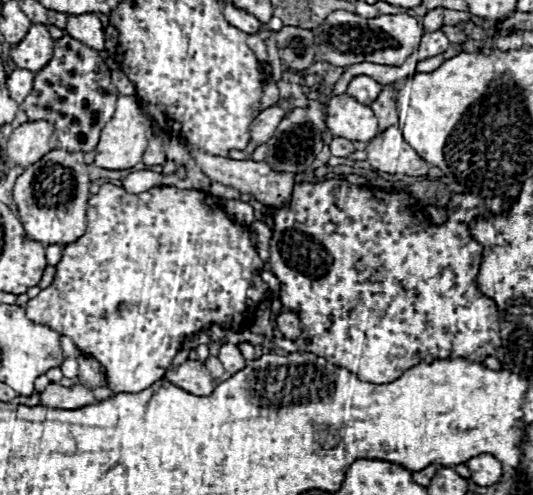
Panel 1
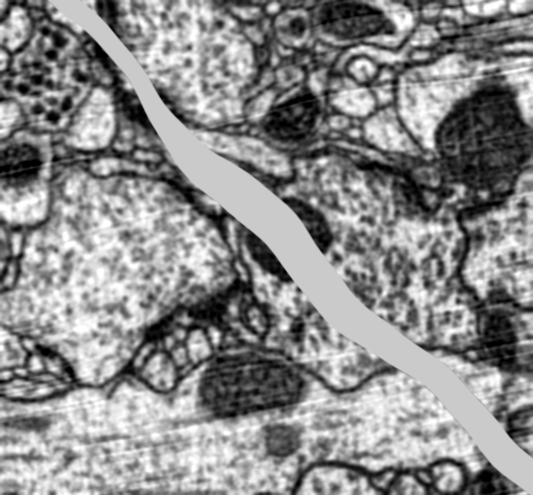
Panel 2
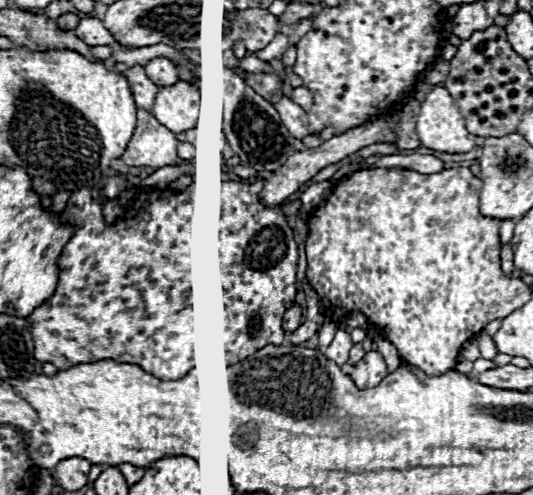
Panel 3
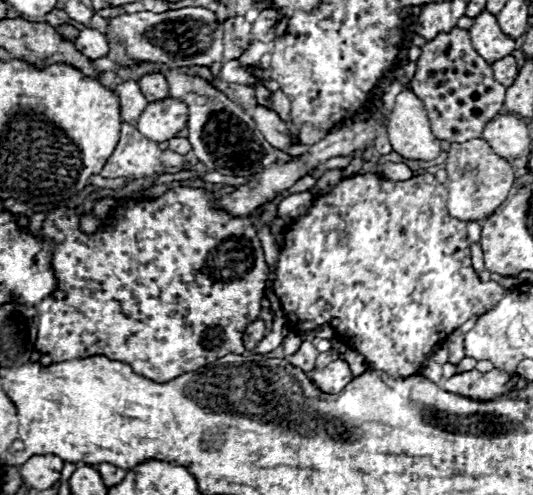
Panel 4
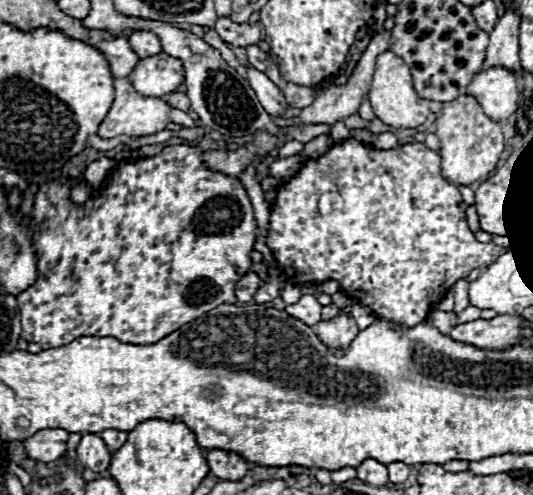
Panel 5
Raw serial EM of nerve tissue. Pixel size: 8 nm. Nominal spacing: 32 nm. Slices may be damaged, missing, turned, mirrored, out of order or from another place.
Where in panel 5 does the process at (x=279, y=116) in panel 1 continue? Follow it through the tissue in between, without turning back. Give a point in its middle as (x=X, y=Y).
(x=270, y=96)

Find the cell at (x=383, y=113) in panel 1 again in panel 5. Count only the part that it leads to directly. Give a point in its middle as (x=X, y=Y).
(x=122, y=61)

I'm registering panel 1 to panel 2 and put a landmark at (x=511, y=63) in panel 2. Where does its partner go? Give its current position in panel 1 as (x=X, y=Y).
(x=521, y=60)

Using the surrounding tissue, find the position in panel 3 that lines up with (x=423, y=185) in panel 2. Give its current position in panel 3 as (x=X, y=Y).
(x=121, y=197)

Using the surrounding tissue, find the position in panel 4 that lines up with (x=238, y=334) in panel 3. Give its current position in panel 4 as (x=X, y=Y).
(x=197, y=344)

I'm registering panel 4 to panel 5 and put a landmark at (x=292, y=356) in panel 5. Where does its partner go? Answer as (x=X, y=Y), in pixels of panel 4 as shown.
(x=286, y=402)

